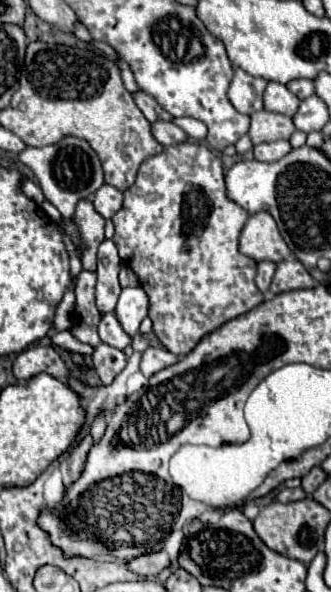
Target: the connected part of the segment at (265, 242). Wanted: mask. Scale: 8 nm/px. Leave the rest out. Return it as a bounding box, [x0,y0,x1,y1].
[239,211,291,263]

